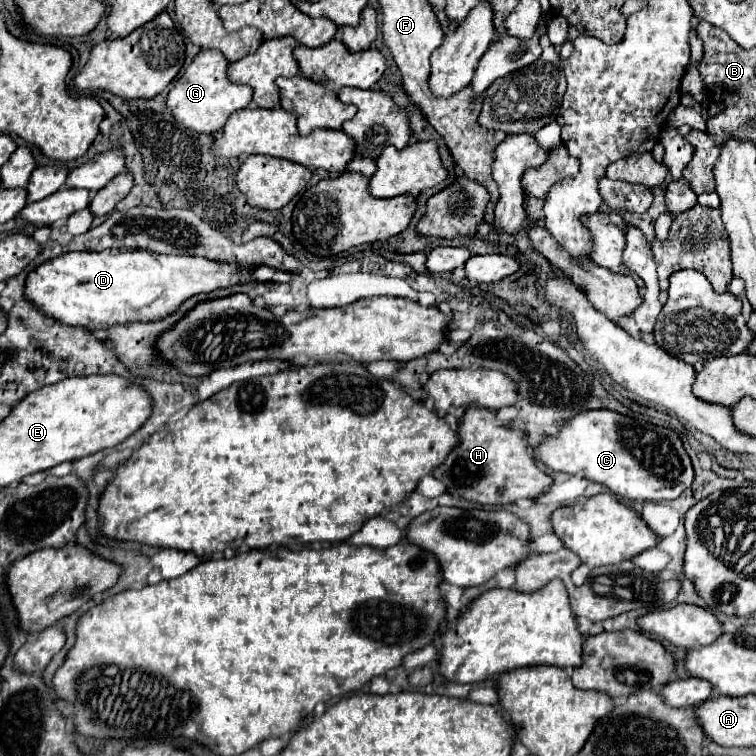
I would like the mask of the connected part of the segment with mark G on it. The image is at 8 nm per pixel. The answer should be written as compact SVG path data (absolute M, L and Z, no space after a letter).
M201 50L185 68L185 72L173 82L173 88L167 94L167 108L179 124L195 132L211 134L225 126L229 114L247 108L251 102L251 88L231 84L225 74L227 64L229 62L219 50Z

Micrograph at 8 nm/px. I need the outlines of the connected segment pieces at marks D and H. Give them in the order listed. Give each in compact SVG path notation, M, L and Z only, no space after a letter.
M147 250L67 252L33 268L25 280L23 296L49 318L97 330L135 320L159 320L189 296L249 282L235 276L237 268L237 264L215 264L199 256L165 256Z
M469 408L459 420L459 444L449 452L447 460L433 470L433 476L445 484L447 494L459 494L477 504L511 504L521 498L539 496L551 478L535 466L529 444L521 430L509 430L495 420L487 408Z

